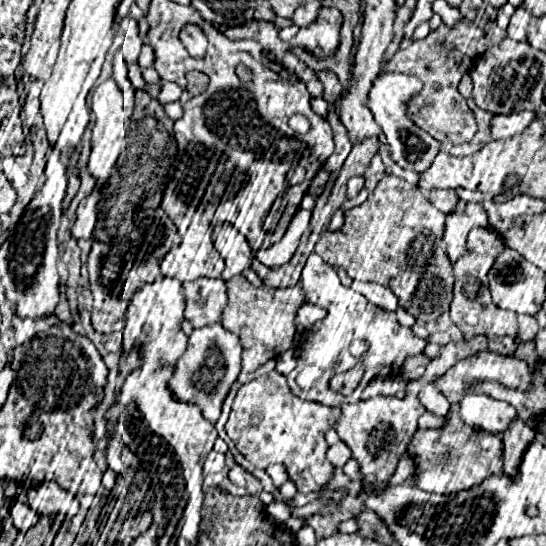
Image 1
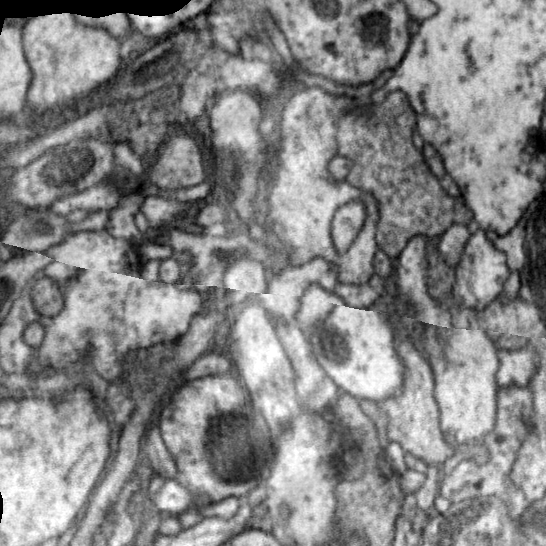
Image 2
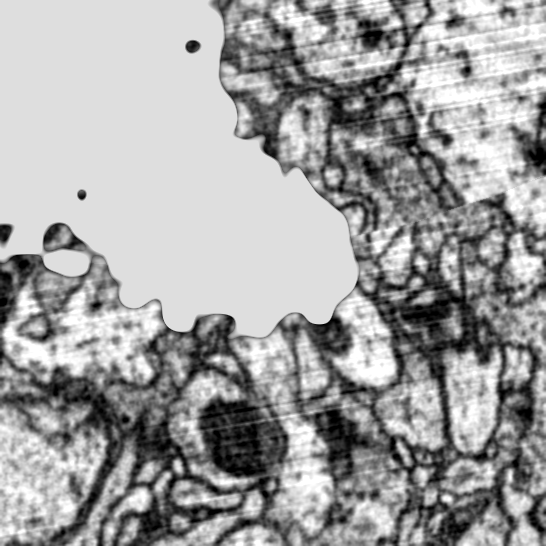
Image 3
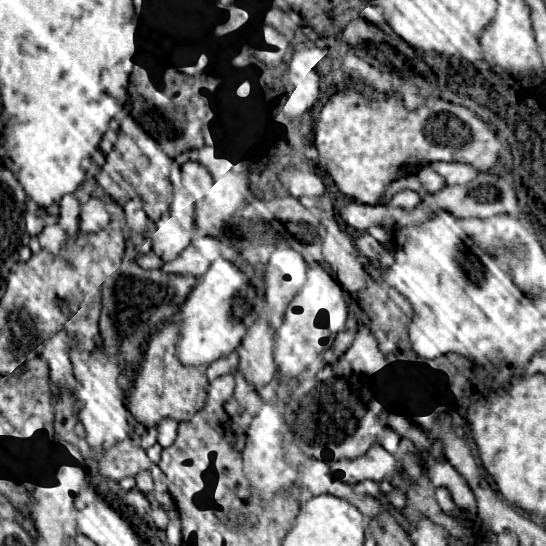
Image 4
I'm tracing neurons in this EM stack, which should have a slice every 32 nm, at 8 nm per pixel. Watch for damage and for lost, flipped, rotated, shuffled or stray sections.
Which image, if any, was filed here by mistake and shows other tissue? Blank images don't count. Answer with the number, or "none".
1

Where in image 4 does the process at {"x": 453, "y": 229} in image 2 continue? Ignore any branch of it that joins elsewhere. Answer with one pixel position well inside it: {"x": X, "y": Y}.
{"x": 92, "y": 218}

